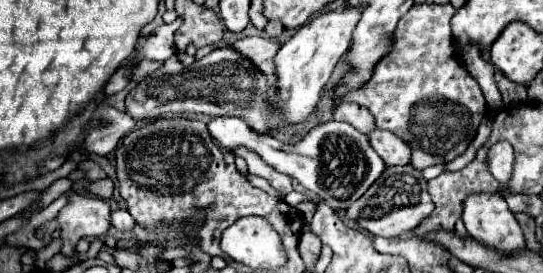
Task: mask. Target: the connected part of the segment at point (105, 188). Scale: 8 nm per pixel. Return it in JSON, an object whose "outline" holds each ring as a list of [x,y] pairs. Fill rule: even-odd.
{"outline":[[[106,177],[90,183],[89,192],[101,199],[111,198],[113,195],[114,183],[111,178]]]}

